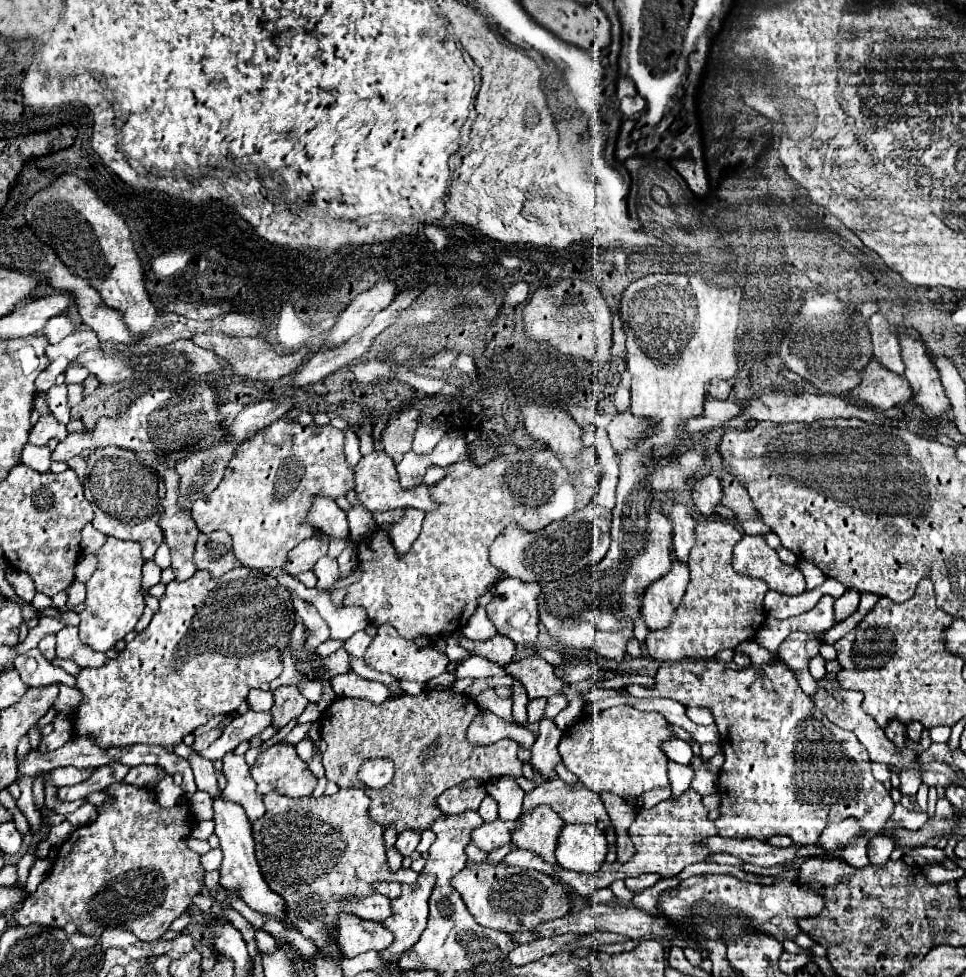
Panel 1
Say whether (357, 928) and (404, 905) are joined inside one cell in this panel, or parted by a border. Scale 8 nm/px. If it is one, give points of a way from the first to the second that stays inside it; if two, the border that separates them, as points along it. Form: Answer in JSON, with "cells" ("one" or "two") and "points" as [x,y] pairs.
{"cells":"two","points":[[380,953],[383,950],[387,950],[387,948],[390,948],[393,945],[395,939],[395,935],[386,926],[383,926],[383,923]]}

